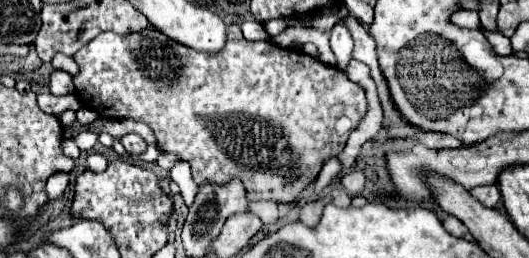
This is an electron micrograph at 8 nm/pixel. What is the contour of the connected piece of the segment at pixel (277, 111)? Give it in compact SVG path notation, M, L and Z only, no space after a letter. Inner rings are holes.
M229 25L227 29L227 45L219 51L219 53L199 53L191 47L185 47L177 41L167 39L159 29L155 27L147 27L139 33L127 33L127 35L117 35L117 33L99 33L99 37L95 37L91 43L87 43L83 49L79 49L79 53L75 53L73 57L79 65L79 73L73 77L75 83L75 93L77 97L81 97L81 103L93 111L97 111L101 117L107 119L133 119L133 121L143 121L147 123L155 135L157 135L157 145L161 151L173 151L177 153L183 161L189 161L191 169L193 169L193 179L197 185L205 183L205 181L215 181L215 183L227 183L231 177L239 177L245 183L247 189L247 197L251 201L259 201L259 199L273 199L273 201L283 201L283 203L293 203L299 199L299 193L317 179L323 163L333 157L339 155L349 139L349 133L357 127L357 123L361 121L361 117L365 115L367 109L367 101L365 101L365 93L359 85L355 85L353 81L349 81L349 77L345 75L345 71L333 67L333 65L325 65L319 59L305 55L303 51L293 51L293 49L283 49L277 47L273 41L245 41L245 37L241 35L239 25Z

